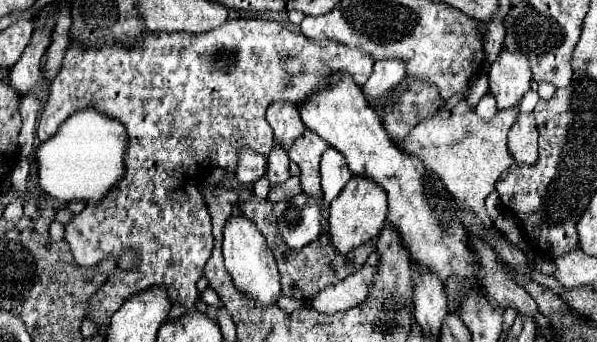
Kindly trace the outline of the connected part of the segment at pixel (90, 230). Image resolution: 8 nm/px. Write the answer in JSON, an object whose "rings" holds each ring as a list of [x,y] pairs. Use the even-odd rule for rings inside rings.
{"rings":[[[237,18],[237,20],[227,20],[227,22],[225,22],[225,24],[223,24],[223,26],[219,26],[219,28],[215,28],[215,30],[209,30],[209,32],[205,32],[205,34],[197,34],[197,36],[193,36],[193,34],[185,34],[185,32],[181,32],[181,34],[165,34],[165,32],[149,32],[149,34],[147,34],[147,36],[145,36],[145,40],[141,40],[141,42],[139,42],[139,44],[137,44],[137,46],[135,46],[135,48],[131,48],[131,50],[129,50],[129,48],[127,48],[127,46],[121,46],[121,44],[113,44],[113,46],[99,46],[99,48],[85,48],[85,50],[83,50],[83,46],[79,46],[79,44],[71,44],[71,46],[69,46],[69,48],[67,48],[67,54],[65,54],[65,58],[63,58],[63,64],[61,64],[61,70],[59,70],[59,74],[57,74],[57,76],[55,76],[55,80],[53,80],[53,82],[51,82],[51,88],[49,88],[49,100],[47,100],[47,104],[45,104],[45,108],[43,108],[43,114],[41,114],[41,122],[39,122],[39,126],[37,126],[37,136],[39,136],[39,138],[41,138],[41,142],[45,142],[45,140],[49,140],[49,138],[51,138],[51,136],[53,136],[53,134],[55,134],[55,132],[57,132],[57,130],[59,130],[59,126],[61,126],[61,124],[63,124],[63,122],[65,122],[65,118],[69,118],[69,116],[73,116],[73,114],[75,114],[75,112],[79,112],[79,110],[83,110],[83,108],[95,108],[95,110],[99,110],[99,112],[101,112],[101,114],[105,114],[105,116],[109,116],[109,118],[113,118],[113,120],[119,120],[119,122],[121,122],[121,124],[123,124],[123,126],[125,126],[125,130],[127,130],[127,150],[125,150],[125,174],[123,174],[123,178],[121,178],[121,180],[119,180],[119,182],[117,182],[117,184],[115,184],[115,186],[113,186],[113,188],[111,188],[111,190],[109,190],[109,192],[107,192],[107,194],[105,194],[105,198],[101,198],[101,200],[99,200],[99,202],[89,202],[89,204],[87,204],[87,206],[85,206],[85,210],[83,210],[83,212],[81,212],[81,214],[77,214],[77,216],[75,216],[75,218],[73,218],[73,220],[71,220],[71,222],[69,222],[69,224],[67,224],[67,226],[65,226],[65,240],[67,240],[67,242],[69,242],[69,248],[71,248],[71,252],[73,252],[73,256],[75,256],[75,262],[77,262],[77,264],[81,264],[81,266],[95,266],[95,264],[99,264],[99,262],[101,262],[101,260],[103,260],[103,258],[115,258],[115,260],[119,260],[119,258],[121,258],[121,254],[123,254],[123,252],[125,252],[125,250],[129,250],[129,248],[135,248],[135,250],[137,250],[137,252],[139,252],[139,254],[141,254],[141,264],[139,264],[139,266],[137,266],[137,270],[129,270],[129,272],[123,272],[123,270],[119,270],[119,268],[117,268],[117,270],[115,270],[115,274],[113,274],[113,276],[109,276],[109,278],[107,278],[107,282],[105,282],[105,284],[103,284],[103,286],[101,286],[101,288],[99,288],[99,290],[97,290],[97,292],[95,292],[95,294],[93,294],[93,296],[91,296],[91,304],[89,304],[89,310],[87,310],[87,316],[89,316],[89,318],[91,318],[91,320],[93,320],[93,322],[95,322],[95,324],[105,324],[105,322],[107,322],[107,320],[109,320],[109,318],[111,318],[111,316],[113,316],[113,314],[115,314],[115,312],[117,312],[117,310],[119,310],[119,306],[121,306],[121,304],[123,304],[123,302],[125,302],[125,300],[127,300],[127,298],[129,298],[129,296],[133,296],[133,294],[137,294],[137,292],[141,292],[141,290],[145,290],[145,288],[151,288],[151,284],[157,284],[157,286],[161,286],[161,284],[165,284],[165,288],[167,288],[167,292],[169,292],[169,298],[171,298],[171,302],[177,302],[177,304],[183,304],[183,306],[185,306],[185,308],[187,308],[187,312],[191,312],[191,306],[195,306],[195,302],[197,302],[197,298],[199,298],[199,292],[197,292],[197,288],[195,288],[195,284],[197,284],[197,280],[199,280],[199,278],[201,278],[201,276],[203,276],[203,268],[205,268],[205,264],[207,264],[207,260],[209,260],[209,258],[211,258],[211,250],[213,250],[213,236],[211,236],[211,218],[209,218],[209,212],[207,212],[207,210],[205,210],[205,202],[204,202],[204,198],[201,198],[201,193],[200,193],[200,188],[199,188],[199,187],[200,187],[200,180],[199,180],[199,178],[195,178],[195,177],[197,177],[197,176],[196,176],[196,175],[195,175],[195,174],[190,174],[190,173],[189,173],[189,174],[188,174],[188,172],[187,172],[187,168],[191,168],[191,166],[187,166],[187,164],[193,164],[193,166],[195,166],[195,164],[209,164],[209,166],[213,166],[213,168],[215,168],[215,166],[223,166],[223,169],[224,169],[224,170],[226,170],[226,171],[230,171],[230,172],[232,172],[232,162],[236,162],[236,163],[235,163],[235,164],[236,164],[236,167],[235,167],[235,170],[236,170],[236,168],[237,168],[237,158],[235,158],[235,152],[237,152],[237,148],[241,148],[241,146],[249,146],[249,148],[253,148],[253,150],[257,150],[257,152],[261,152],[261,154],[263,154],[263,156],[265,156],[265,154],[269,154],[269,150],[271,150],[271,148],[272,148],[272,146],[273,146],[273,144],[274,144],[274,136],[273,136],[273,130],[272,130],[272,129],[268,129],[268,122],[267,122],[267,120],[266,120],[266,116],[265,116],[265,115],[266,115],[266,110],[267,110],[267,106],[269,106],[269,104],[271,104],[271,102],[275,102],[275,100],[287,100],[287,102],[293,102],[293,104],[297,104],[297,102],[301,102],[301,100],[303,100],[303,98],[307,98],[307,96],[309,96],[309,92],[315,92],[315,90],[317,90],[317,88],[321,88],[321,86],[323,86],[323,84],[325,84],[325,82],[327,82],[327,80],[329,80],[329,78],[331,78],[331,76],[333,76],[333,74],[335,74],[335,72],[337,72],[337,70],[347,70],[347,72],[349,72],[349,74],[351,74],[351,76],[353,76],[353,80],[355,80],[355,82],[357,82],[357,84],[359,84],[359,86],[363,86],[363,84],[365,84],[365,82],[367,82],[367,78],[369,78],[369,76],[371,76],[371,70],[373,70],[373,64],[375,64],[375,60],[373,60],[373,56],[369,56],[369,54],[365,54],[365,52],[363,52],[363,50],[359,50],[359,48],[355,48],[355,46],[345,46],[345,44],[341,44],[341,42],[337,42],[337,40],[309,40],[309,38],[305,38],[305,36],[303,36],[303,34],[293,34],[293,32],[289,32],[289,30],[285,30],[285,28],[283,28],[283,26],[281,26],[281,24],[279,24],[279,22],[275,22],[275,20],[257,20],[257,18]]]}

